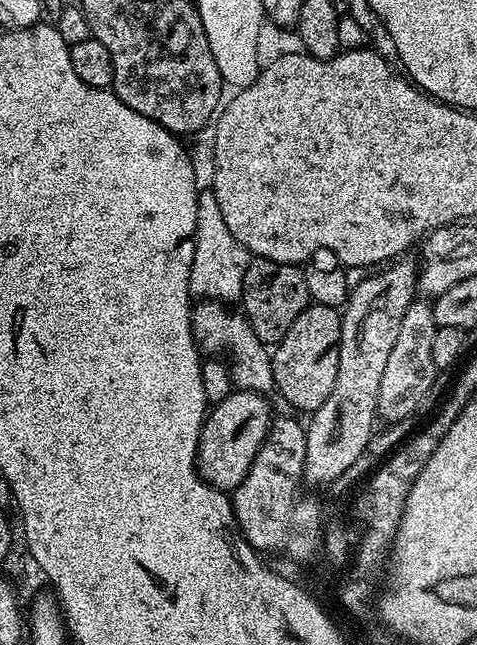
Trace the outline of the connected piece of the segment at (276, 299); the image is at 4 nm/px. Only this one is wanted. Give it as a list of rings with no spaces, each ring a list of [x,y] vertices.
[[[259,258],[250,260],[244,280],[242,311],[263,344],[275,346],[282,338],[286,338],[286,330],[294,326],[294,318],[298,318],[298,314],[302,314],[309,303],[306,278],[297,265]]]

